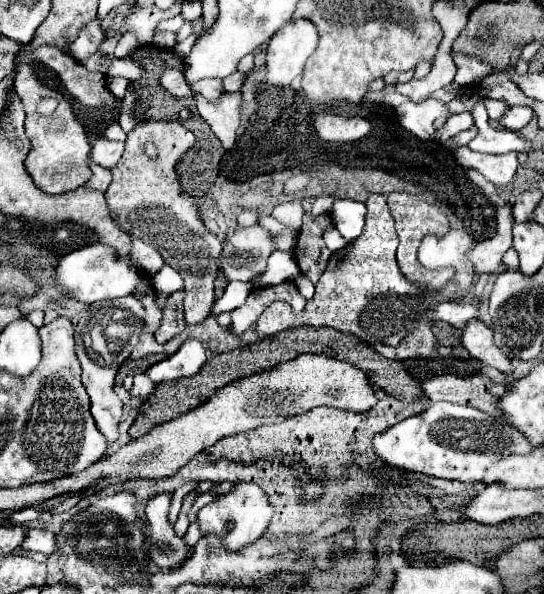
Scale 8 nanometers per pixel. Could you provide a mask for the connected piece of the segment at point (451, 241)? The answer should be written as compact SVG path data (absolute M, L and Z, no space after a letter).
M450 229L450 233L446 237L426 237L420 245L420 251L418 251L418 259L424 267L428 269L438 269L438 267L444 267L444 265L452 265L456 269L456 281L460 283L460 293L464 293L472 281L472 265L466 261L466 251L472 247L472 237L466 233L466 231L456 231L456 229Z

